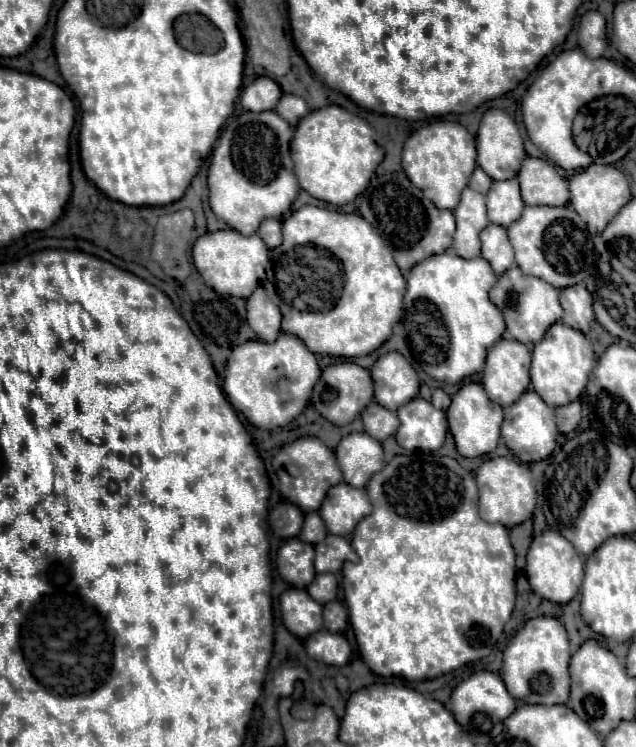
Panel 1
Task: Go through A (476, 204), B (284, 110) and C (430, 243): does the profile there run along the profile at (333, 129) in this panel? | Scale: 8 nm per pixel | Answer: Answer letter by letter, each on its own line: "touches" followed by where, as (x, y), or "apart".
A: apart
B: touches (302, 117)
C: touches (366, 187)

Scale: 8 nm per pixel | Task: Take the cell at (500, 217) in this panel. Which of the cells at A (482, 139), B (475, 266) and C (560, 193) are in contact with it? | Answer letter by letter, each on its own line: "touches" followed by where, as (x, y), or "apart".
A: touches (504, 179)
B: apart
C: touches (520, 190)

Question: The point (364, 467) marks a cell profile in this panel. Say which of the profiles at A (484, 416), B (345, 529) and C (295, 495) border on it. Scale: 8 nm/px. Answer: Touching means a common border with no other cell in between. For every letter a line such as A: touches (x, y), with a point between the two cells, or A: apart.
A: apart
B: touches (352, 485)
C: touches (338, 465)

